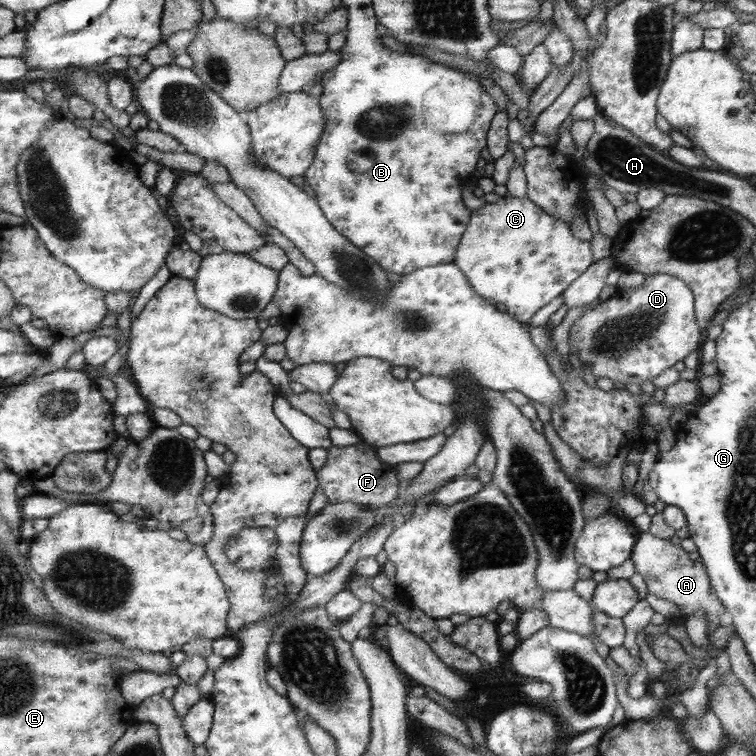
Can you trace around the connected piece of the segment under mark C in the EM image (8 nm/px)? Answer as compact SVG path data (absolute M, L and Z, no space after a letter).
M509 193L501 196L499 201L495 203L485 203L479 209L471 211L470 226L466 227L465 233L462 235L462 239L459 241L458 250L454 253L453 263L470 281L470 285L474 287L474 290L486 298L490 303L503 304L507 314L510 314L514 319L518 319L520 323L527 324L529 318L539 310L542 306L545 306L553 298L557 298L562 292L575 280L581 273L585 273L586 269L592 264L592 254L590 241L582 241L577 238L573 238L569 230L569 224L562 220L555 219L553 215L547 214L539 206L535 206L535 203L531 202L529 198L524 196L523 198L513 198Z

